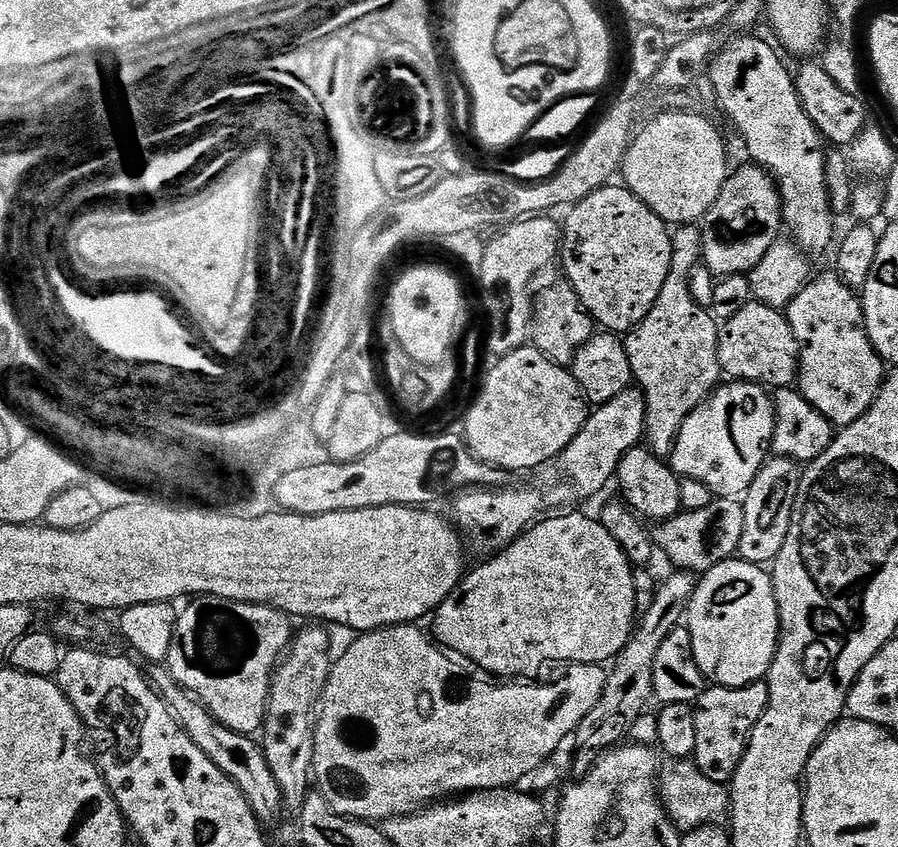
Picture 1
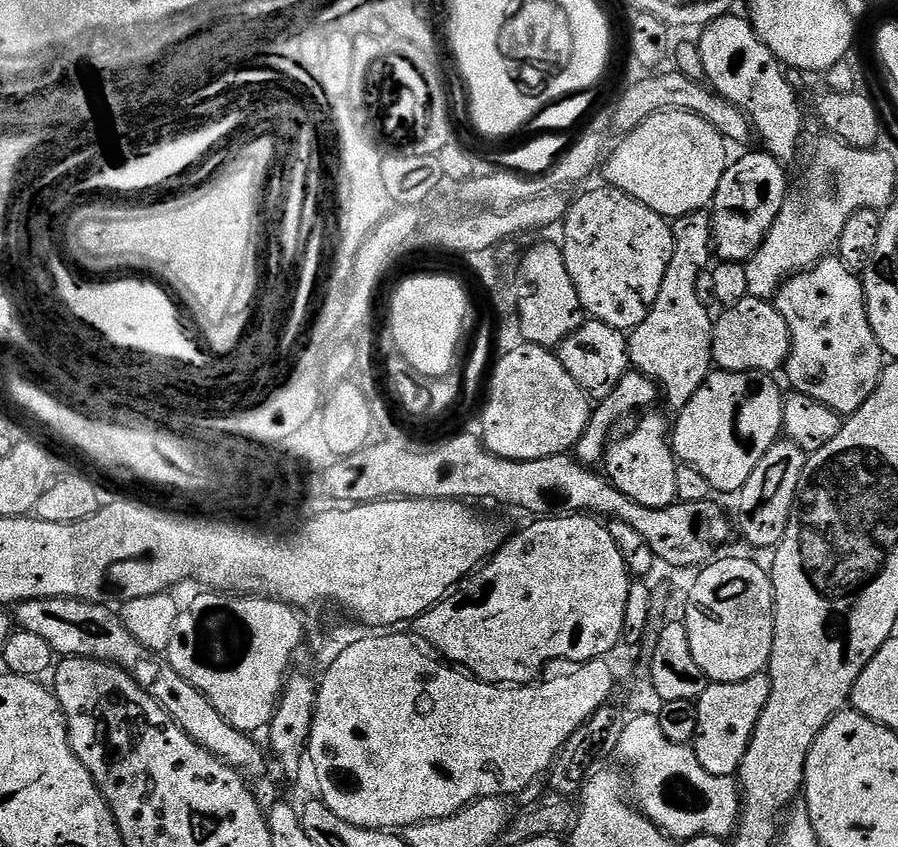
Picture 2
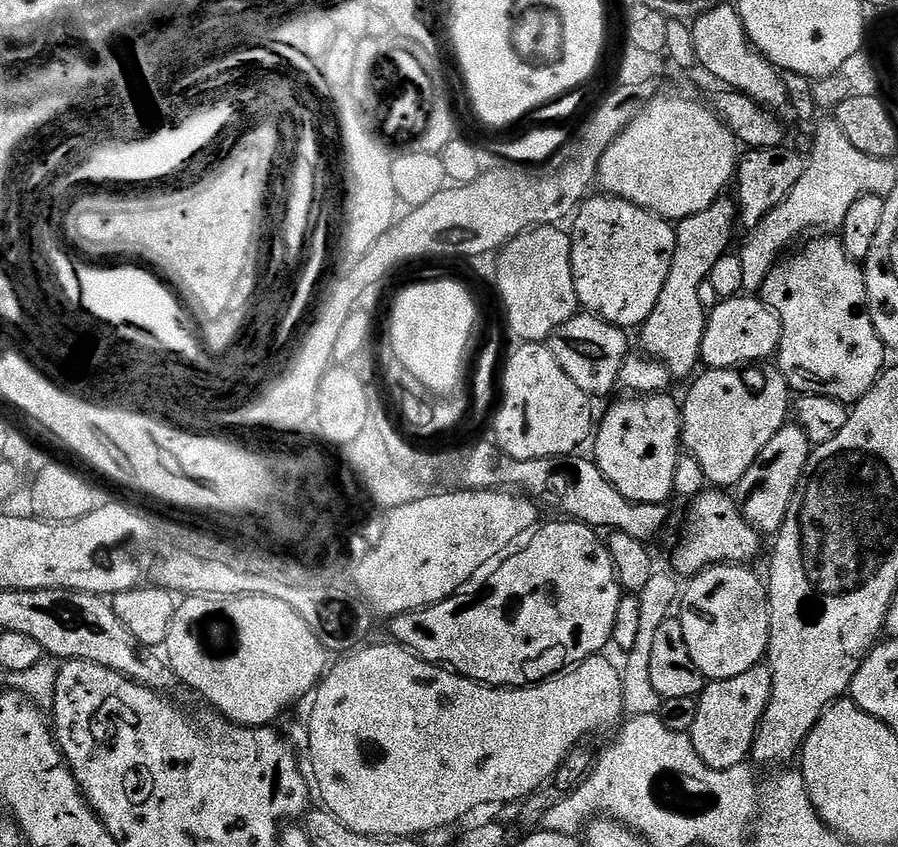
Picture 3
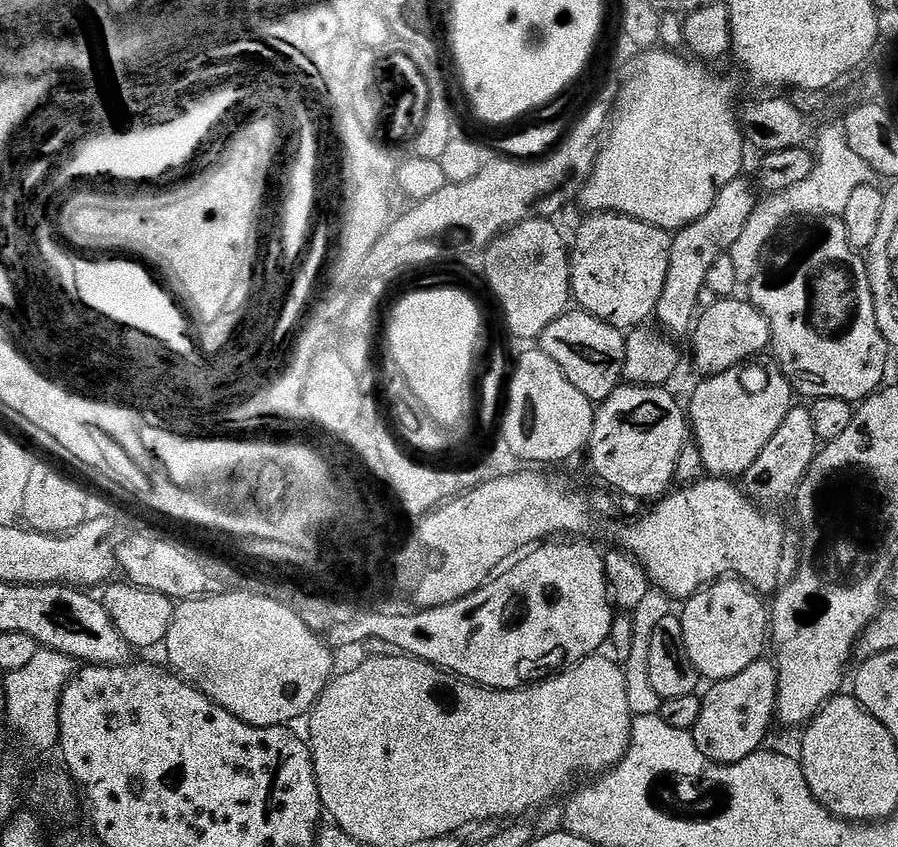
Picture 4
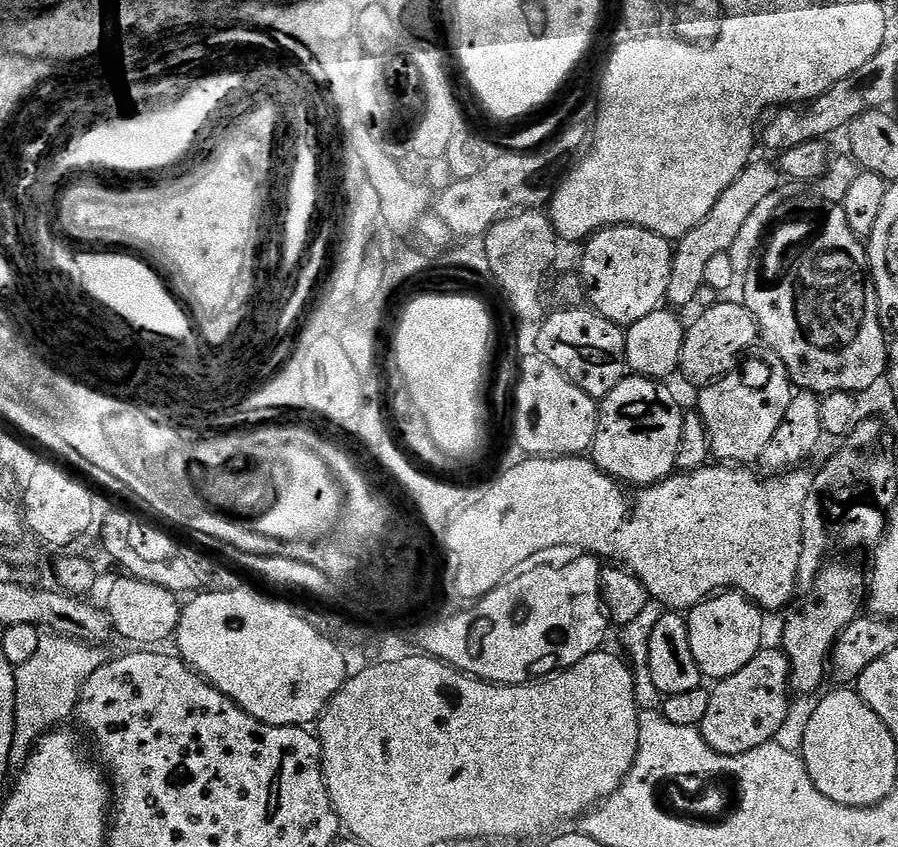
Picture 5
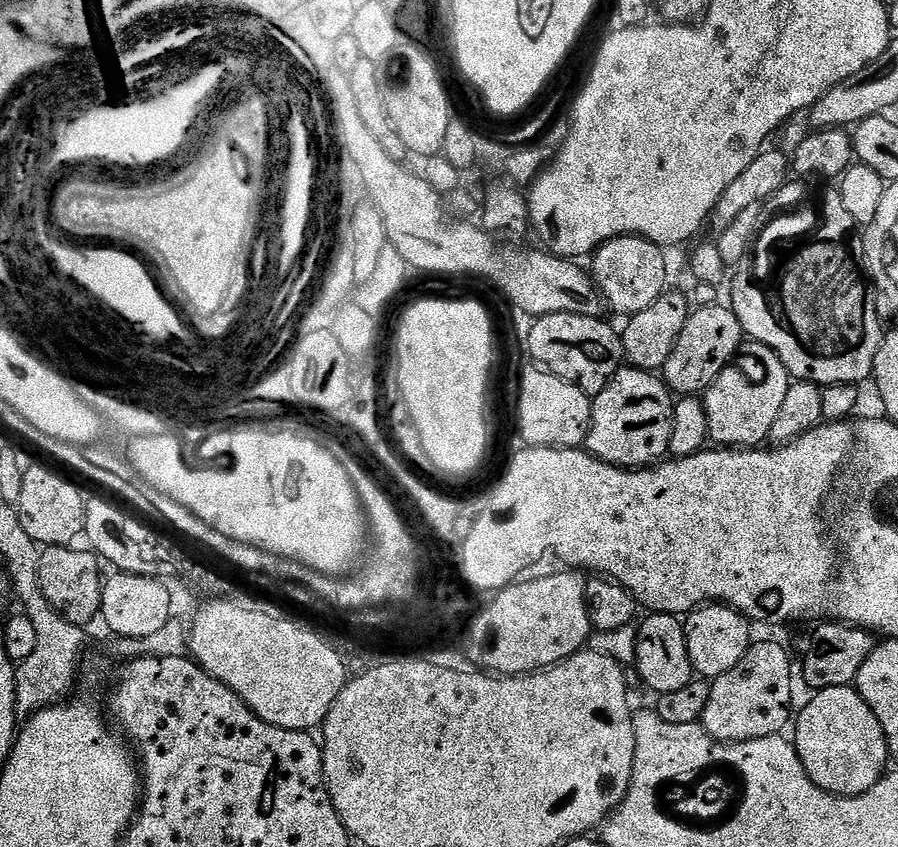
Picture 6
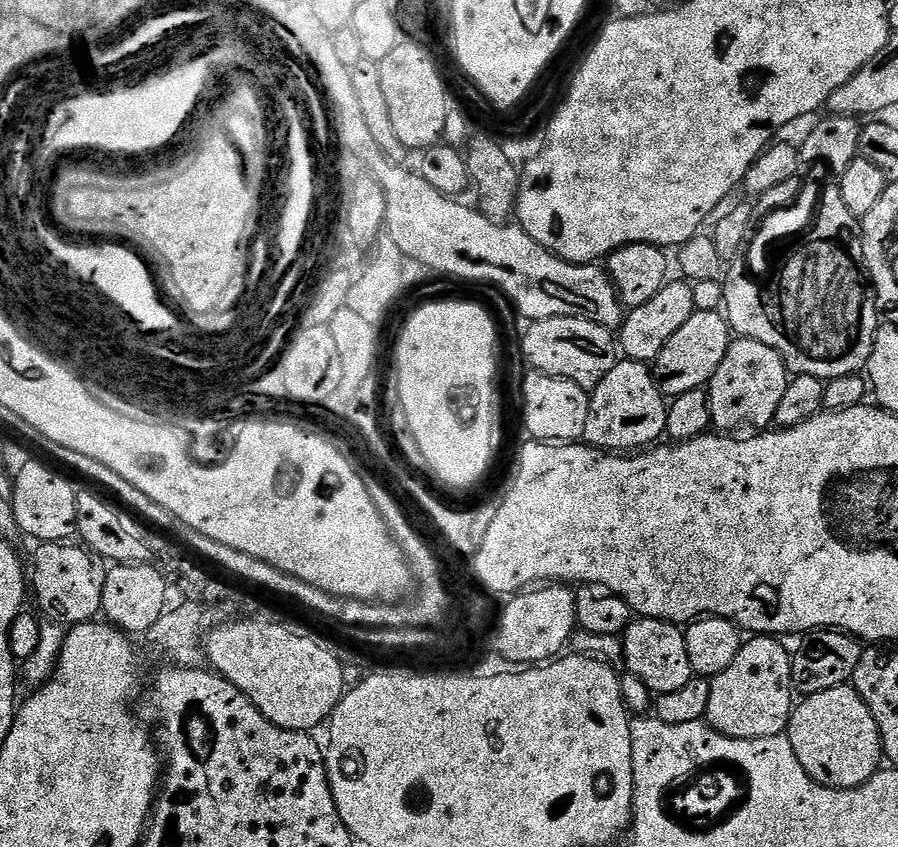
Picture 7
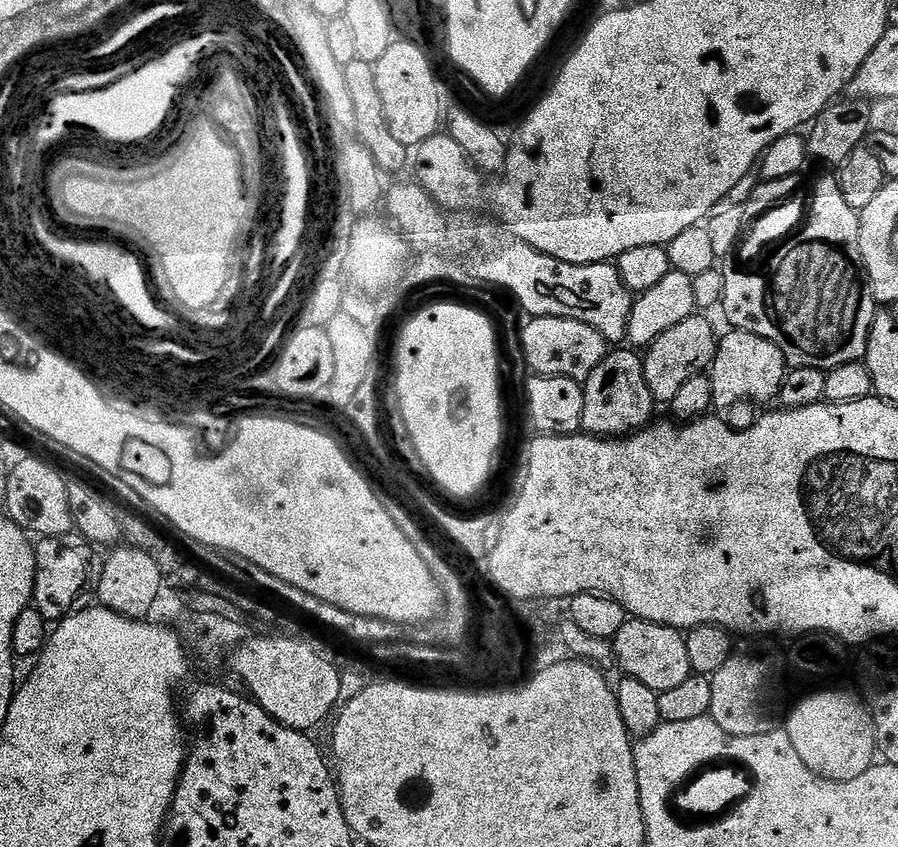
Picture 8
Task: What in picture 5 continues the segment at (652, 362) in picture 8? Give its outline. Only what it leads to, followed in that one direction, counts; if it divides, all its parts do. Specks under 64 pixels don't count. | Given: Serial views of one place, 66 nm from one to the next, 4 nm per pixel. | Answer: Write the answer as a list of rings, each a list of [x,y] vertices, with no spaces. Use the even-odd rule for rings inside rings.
[[[718,302],[712,308],[703,309],[699,315],[700,317],[693,324],[687,325],[678,372],[679,375],[684,375],[690,383],[696,384],[695,386],[707,386],[733,371],[741,363],[745,355],[743,352],[752,343],[757,343],[758,329],[755,318],[740,302],[736,304]]]

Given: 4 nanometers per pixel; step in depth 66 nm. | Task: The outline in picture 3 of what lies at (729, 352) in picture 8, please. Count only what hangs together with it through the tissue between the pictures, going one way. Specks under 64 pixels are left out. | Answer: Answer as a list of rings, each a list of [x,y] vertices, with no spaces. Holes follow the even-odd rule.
[[[764,362],[759,366],[744,366],[738,368],[708,368],[704,370],[704,373],[702,372],[703,371],[691,381],[691,383],[693,382],[692,389],[689,390],[688,397],[682,400],[682,444],[686,449],[687,455],[693,456],[698,462],[698,466],[702,466],[702,470],[706,474],[709,485],[715,486],[720,490],[728,490],[731,489],[731,484],[732,487],[739,485],[741,478],[746,474],[746,470],[750,470],[750,466],[754,466],[758,454],[762,454],[766,442],[770,442],[770,438],[774,438],[774,434],[778,434],[778,430],[783,428],[786,421],[789,419],[790,400],[788,404],[788,396],[790,397],[790,389],[779,367],[772,362]]]

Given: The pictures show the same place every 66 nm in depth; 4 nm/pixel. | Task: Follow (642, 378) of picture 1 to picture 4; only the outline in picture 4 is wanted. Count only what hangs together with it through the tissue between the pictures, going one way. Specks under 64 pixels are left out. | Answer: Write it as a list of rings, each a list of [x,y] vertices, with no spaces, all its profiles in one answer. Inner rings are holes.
[[[737,178],[726,182],[726,186],[722,186],[722,190],[714,198],[714,206],[710,206],[710,210],[706,210],[702,218],[681,228],[672,236],[666,286],[662,286],[662,298],[658,298],[658,306],[654,313],[655,323],[669,337],[689,335],[698,315],[700,295],[706,287],[706,274],[710,274],[710,266],[714,266],[718,258],[731,253],[734,242],[738,242],[738,237],[742,235],[742,226],[746,226],[746,218],[750,218],[750,214],[756,209],[757,189],[754,184],[752,189],[751,182],[744,179]]]

